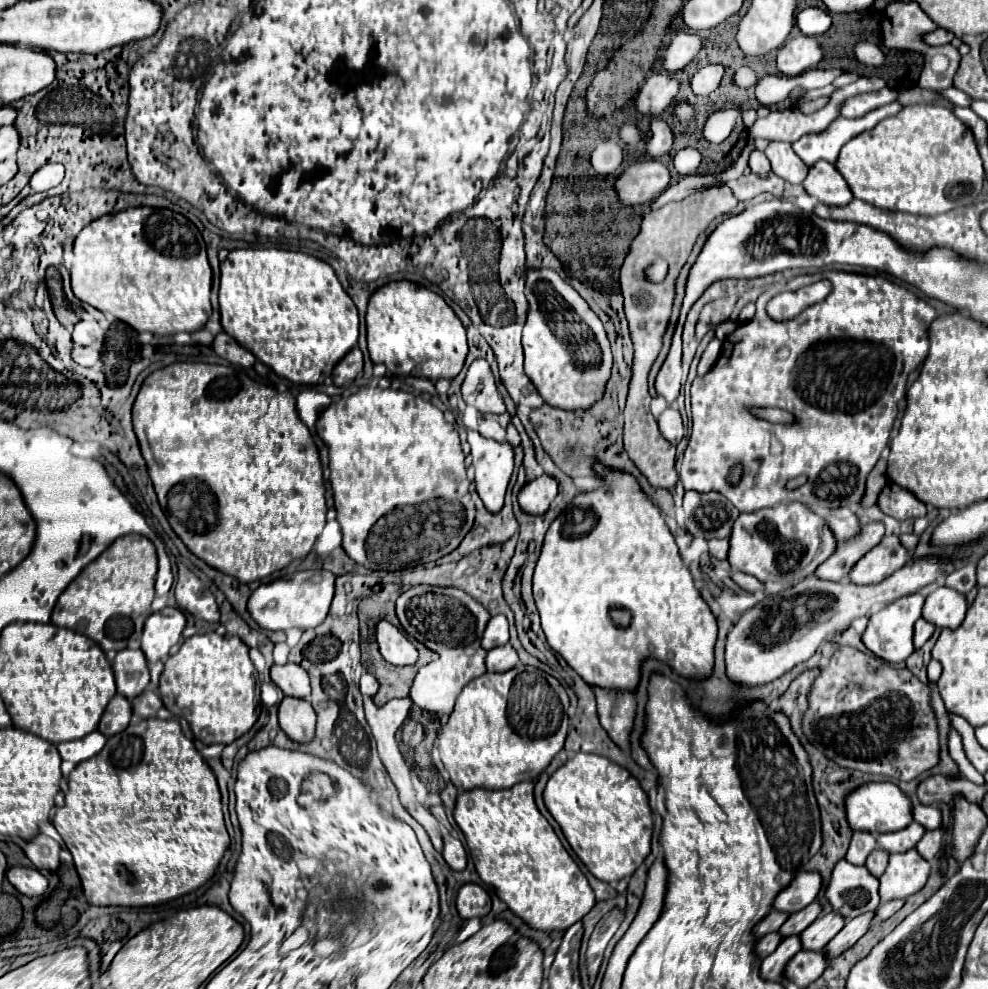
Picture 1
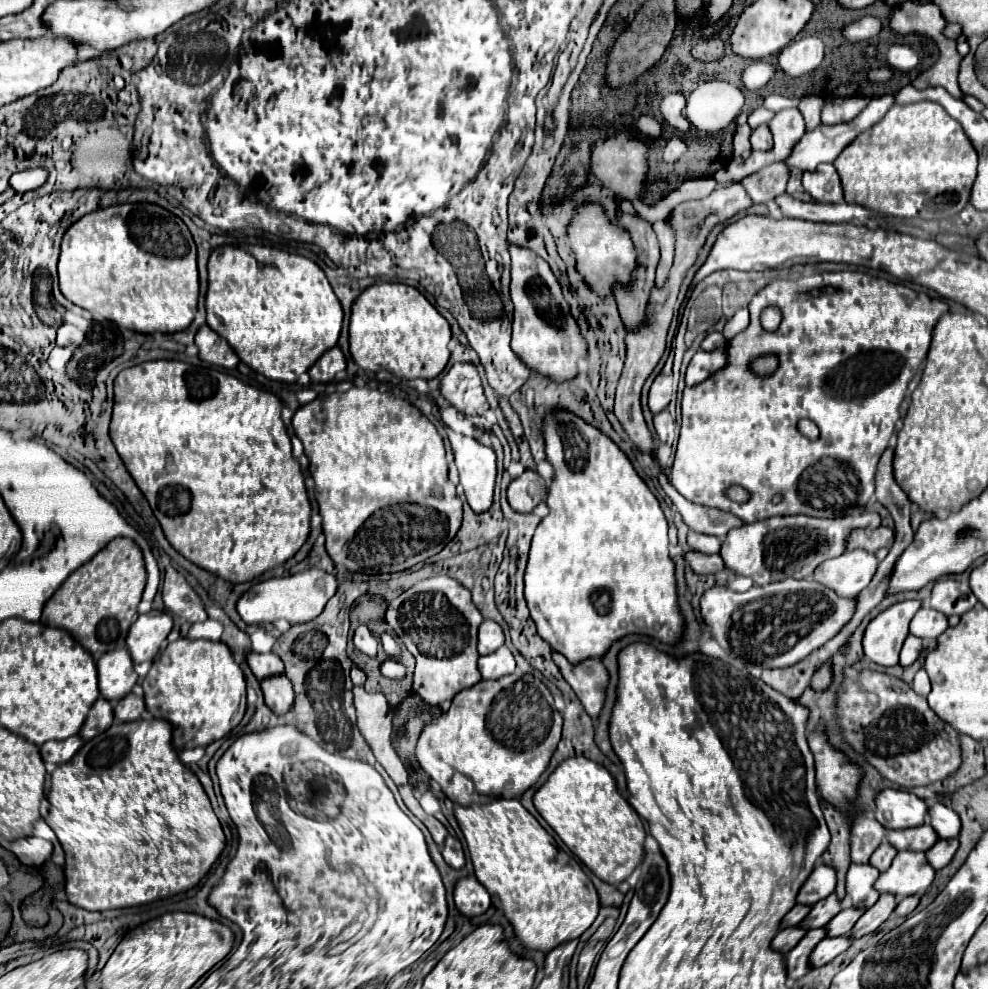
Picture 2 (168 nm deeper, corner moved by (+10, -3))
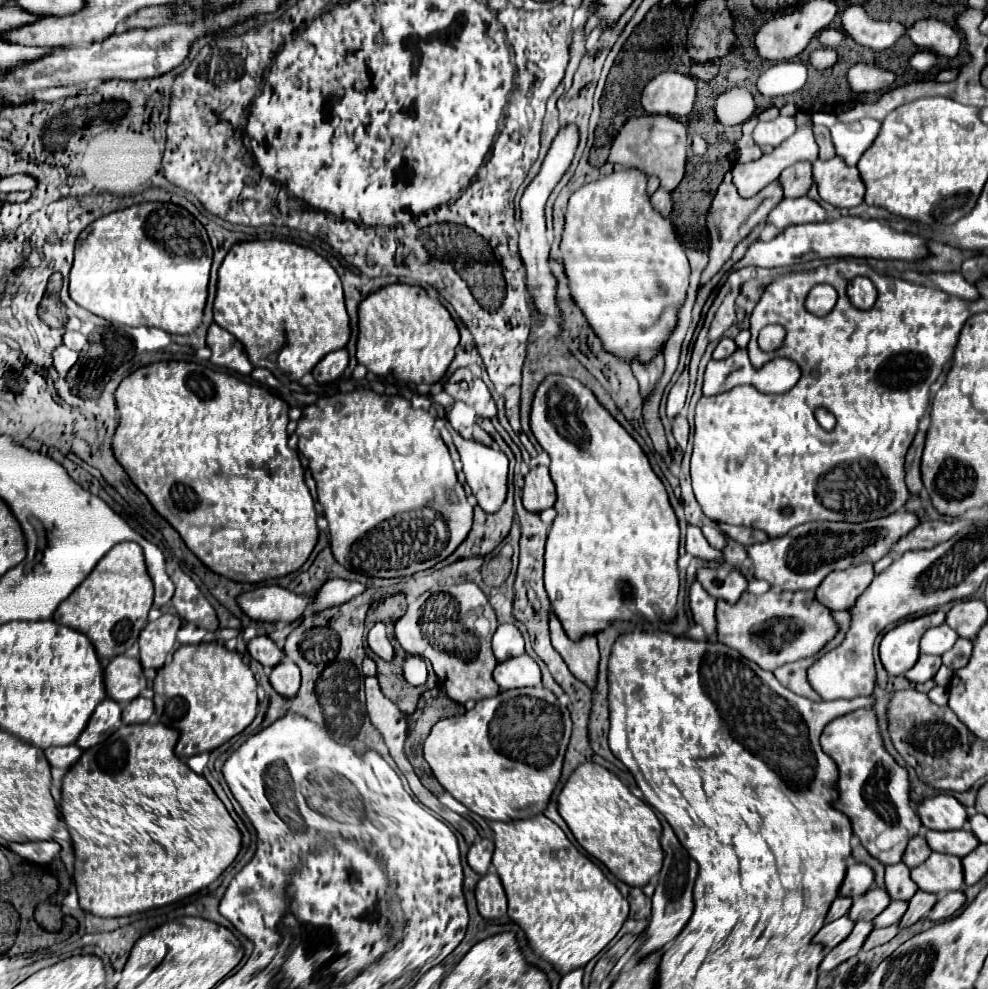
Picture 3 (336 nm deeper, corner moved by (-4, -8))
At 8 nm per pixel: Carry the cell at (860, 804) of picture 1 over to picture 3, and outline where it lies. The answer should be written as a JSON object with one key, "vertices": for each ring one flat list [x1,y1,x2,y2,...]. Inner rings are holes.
{"vertices":[[949,794,925,798,919,806,923,826,931,830,961,830,967,824,967,808]]}

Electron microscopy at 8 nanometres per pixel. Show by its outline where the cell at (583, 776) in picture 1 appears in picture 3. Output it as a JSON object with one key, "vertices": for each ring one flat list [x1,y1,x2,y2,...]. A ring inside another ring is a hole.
{"vertices":[[587,762,587,764,581,764,575,768,575,772,569,776,567,784,563,786,563,790,559,794,559,814,563,816,563,820,571,828,577,842,591,856,601,860,621,882,625,882,629,886,643,888,653,876,659,874,661,860,663,860,663,848,659,844,661,822,657,820,655,812,651,810,651,806,647,802,633,796,629,792,629,788,615,774,605,770,603,766]]}

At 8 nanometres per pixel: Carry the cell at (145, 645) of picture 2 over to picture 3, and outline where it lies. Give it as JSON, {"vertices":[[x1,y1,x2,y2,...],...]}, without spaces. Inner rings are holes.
{"vertices":[[161,614,159,620,149,622,139,636,139,656,143,668,159,670,167,654,175,646,175,634,181,628,181,620,173,614]]}

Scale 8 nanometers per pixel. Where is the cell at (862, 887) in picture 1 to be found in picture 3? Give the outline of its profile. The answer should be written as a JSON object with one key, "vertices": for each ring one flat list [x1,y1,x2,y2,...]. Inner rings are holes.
{"vertices":[[903,862,887,866,885,886,887,886,887,892,891,892,893,900,911,900,911,896,919,890,917,884,911,880,909,866]]}

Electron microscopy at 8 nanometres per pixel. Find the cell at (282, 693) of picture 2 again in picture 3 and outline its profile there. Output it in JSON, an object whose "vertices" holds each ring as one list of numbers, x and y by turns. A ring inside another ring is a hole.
{"vertices":[[283,660,281,664,277,664,271,674,269,674,269,682,271,686,285,696,293,696,295,690,299,690,301,684,301,676,299,676,299,668,291,662,291,660]]}

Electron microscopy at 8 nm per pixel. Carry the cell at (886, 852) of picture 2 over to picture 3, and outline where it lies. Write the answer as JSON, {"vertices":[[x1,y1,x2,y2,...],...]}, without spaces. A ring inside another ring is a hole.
{"vertices":[[919,832,919,834,909,842,907,852,905,852,905,856,903,856,903,862,905,862,909,868,915,868,915,866,923,864,923,862,931,856,931,852,933,852,933,850,929,848,929,844,927,844,927,840,925,840,925,834]]}

